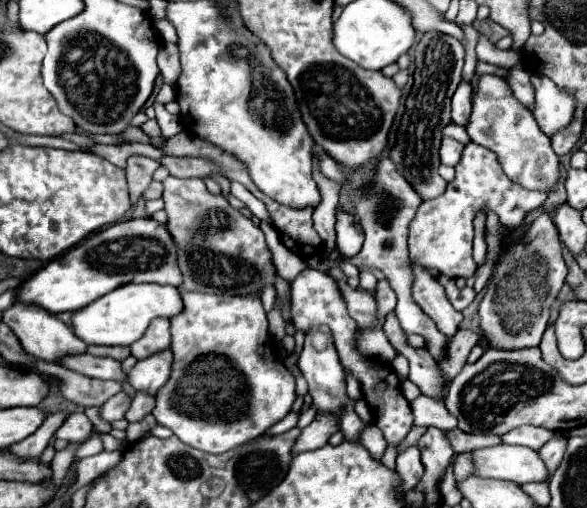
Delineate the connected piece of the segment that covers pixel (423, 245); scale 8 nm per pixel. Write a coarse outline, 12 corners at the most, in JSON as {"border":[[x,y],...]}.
{"border":[[470,142],[456,178],[422,202],[410,258],[470,278],[474,216],[490,210],[516,232],[548,192],[504,174]]}

